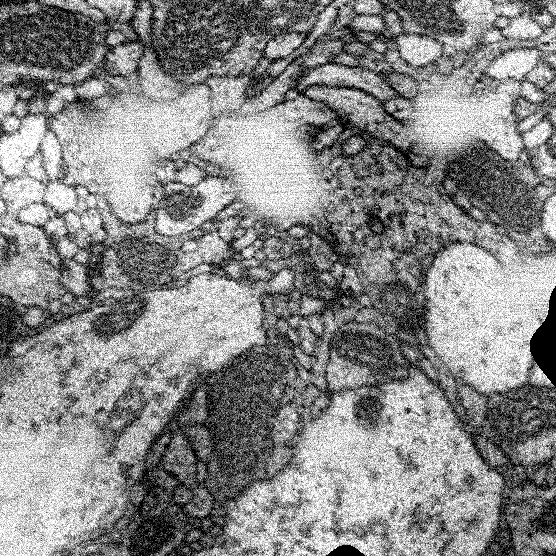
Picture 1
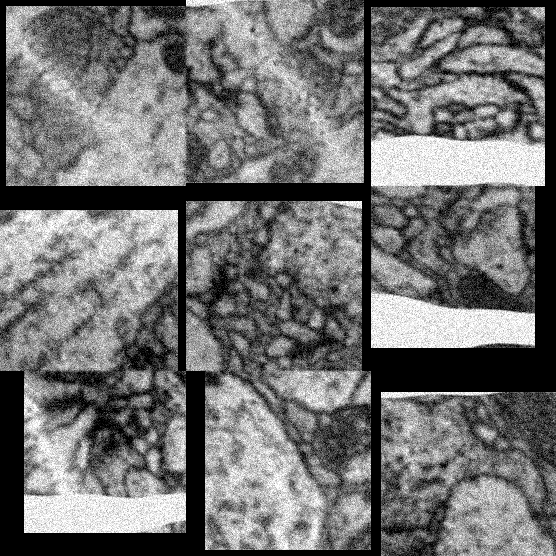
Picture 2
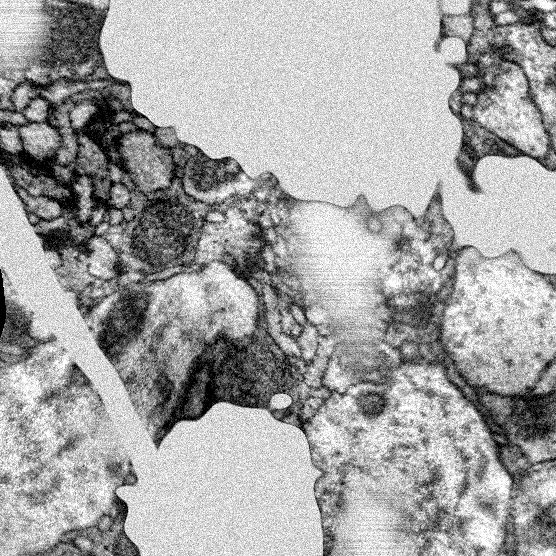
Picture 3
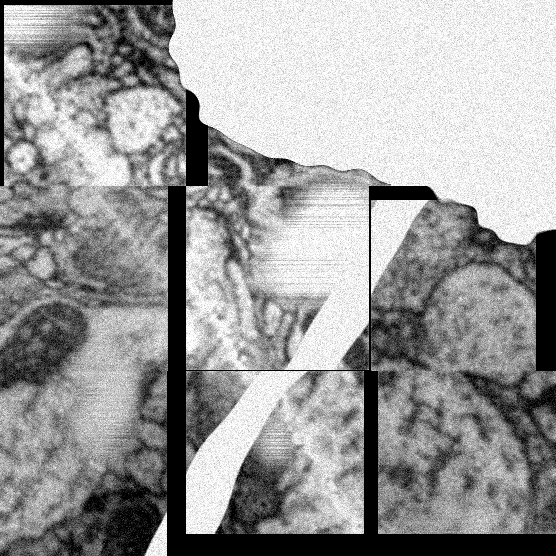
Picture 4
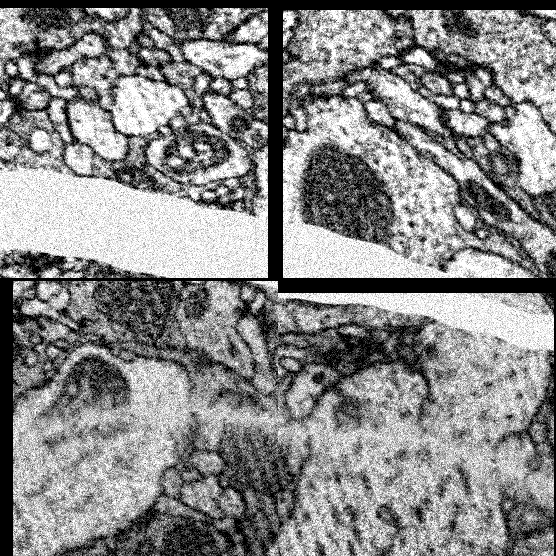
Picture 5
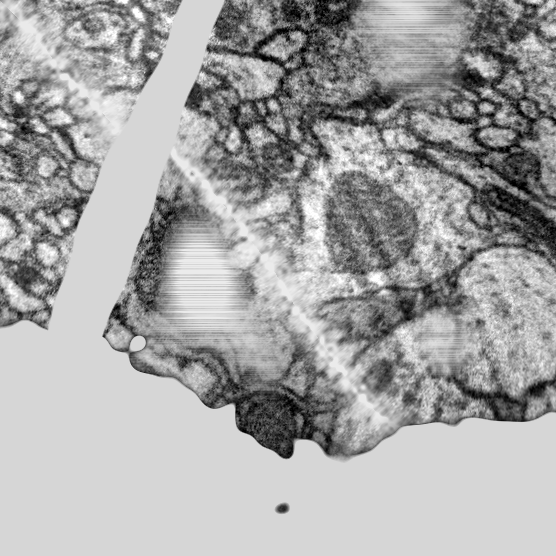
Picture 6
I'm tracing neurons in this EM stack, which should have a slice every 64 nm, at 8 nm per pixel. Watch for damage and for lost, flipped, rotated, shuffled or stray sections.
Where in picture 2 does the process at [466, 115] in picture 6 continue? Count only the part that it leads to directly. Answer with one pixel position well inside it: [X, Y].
[391, 216]

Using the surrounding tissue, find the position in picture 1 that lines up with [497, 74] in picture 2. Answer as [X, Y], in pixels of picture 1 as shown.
[332, 92]

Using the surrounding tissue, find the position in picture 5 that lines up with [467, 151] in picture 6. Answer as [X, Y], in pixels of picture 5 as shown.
[449, 138]

